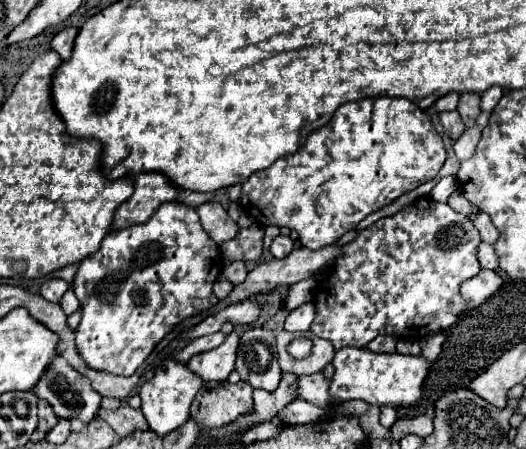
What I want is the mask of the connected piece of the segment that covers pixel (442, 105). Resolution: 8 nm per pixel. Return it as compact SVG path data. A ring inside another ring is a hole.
M456 93L444 95L442 99L436 101L436 105L434 105L436 111L438 111L438 113L442 113L442 111L454 111L456 105L458 105L458 97L460 97L460 95L456 95Z

